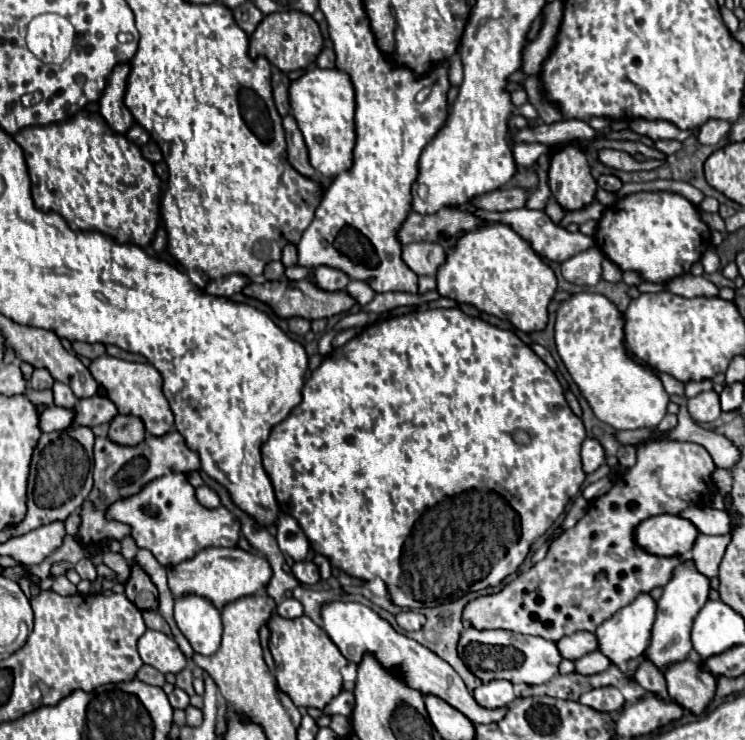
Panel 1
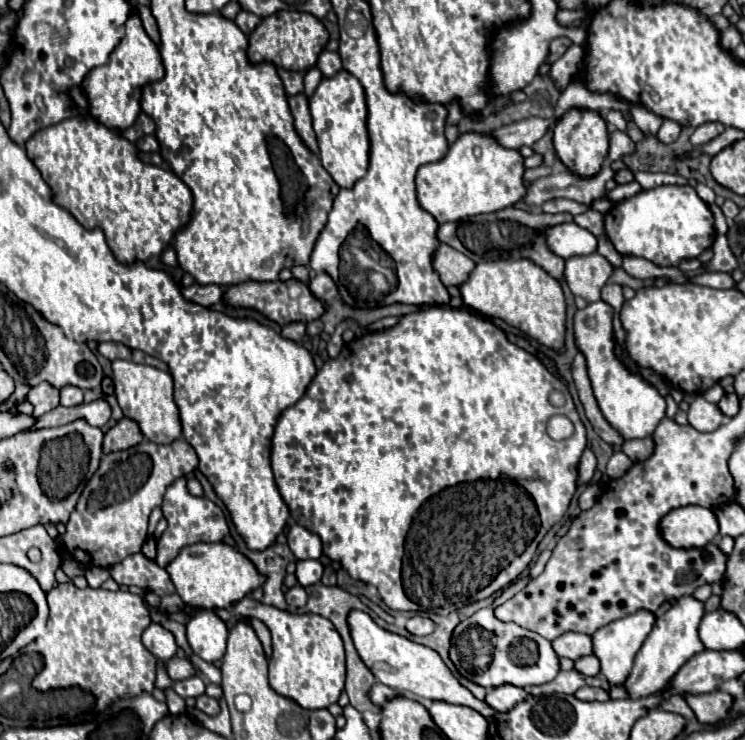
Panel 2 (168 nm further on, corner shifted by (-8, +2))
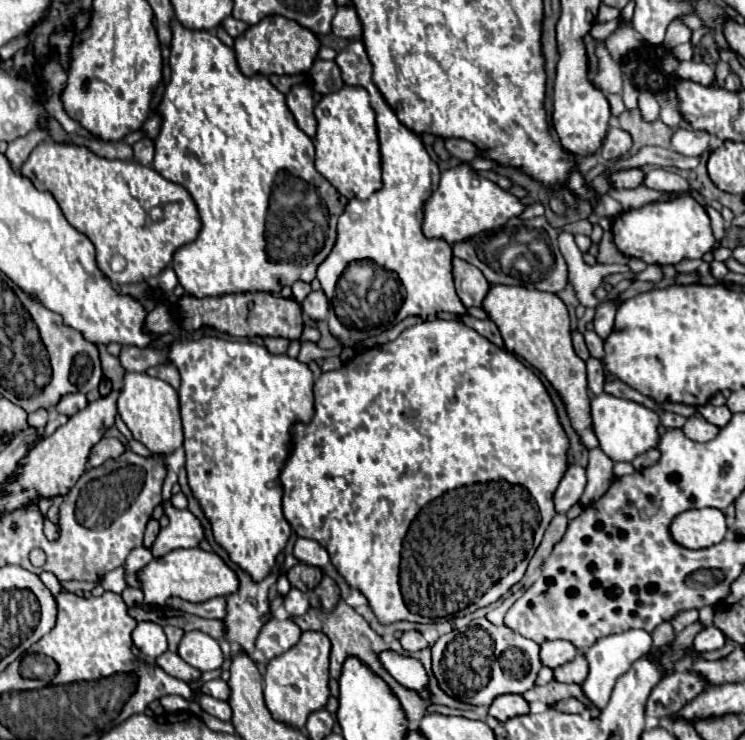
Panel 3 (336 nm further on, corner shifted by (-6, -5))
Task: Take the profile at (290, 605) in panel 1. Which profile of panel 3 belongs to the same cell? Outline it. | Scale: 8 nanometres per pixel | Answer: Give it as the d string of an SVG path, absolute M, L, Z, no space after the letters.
M290 589L290 593L284 597L284 607L286 607L286 611L290 613L290 615L304 615L306 611L308 611L308 607L310 607L310 603L308 603L308 597L306 597L306 593L302 593L300 589Z

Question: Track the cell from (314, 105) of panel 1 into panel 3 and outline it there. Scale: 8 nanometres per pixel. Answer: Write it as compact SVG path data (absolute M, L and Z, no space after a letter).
M344 85L342 89L324 95L318 101L314 115L318 121L314 139L316 169L346 199L368 199L368 195L380 187L380 151L368 91L364 91L364 87Z

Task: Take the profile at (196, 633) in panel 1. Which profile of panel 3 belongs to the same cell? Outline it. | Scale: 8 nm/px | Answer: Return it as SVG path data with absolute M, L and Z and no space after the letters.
M188 631L184 633L180 647L178 647L178 655L192 667L204 671L214 671L220 669L224 657L220 651L220 645L216 639L212 639L208 633L204 631Z

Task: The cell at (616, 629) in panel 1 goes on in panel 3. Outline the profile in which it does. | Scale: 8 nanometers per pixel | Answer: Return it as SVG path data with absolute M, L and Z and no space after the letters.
M628 629L628 631L624 631L624 633L606 635L606 637L598 639L598 641L584 653L586 661L590 663L590 673L588 673L586 681L582 683L584 695L586 695L592 703L596 703L598 707L604 707L604 705L608 703L608 699L610 699L610 693L612 693L612 689L614 689L616 679L618 679L624 671L628 671L628 667L630 667L638 657L646 655L650 649L652 649L652 637L650 637L650 633L644 631L644 629Z

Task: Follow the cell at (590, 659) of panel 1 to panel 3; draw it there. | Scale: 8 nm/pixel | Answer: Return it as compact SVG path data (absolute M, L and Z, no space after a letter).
M578 653L576 659L572 659L572 663L556 667L554 675L556 675L556 681L560 683L584 683L584 679L588 677L588 663Z

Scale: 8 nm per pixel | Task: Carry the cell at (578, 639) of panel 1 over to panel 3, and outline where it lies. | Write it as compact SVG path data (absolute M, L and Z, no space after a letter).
M544 641L540 649L540 659L546 667L560 667L572 661L578 655L578 649L570 641Z

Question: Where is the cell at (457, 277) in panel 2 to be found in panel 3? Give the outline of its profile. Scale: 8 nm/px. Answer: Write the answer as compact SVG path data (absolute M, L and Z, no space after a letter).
M456 257L452 259L452 275L460 301L466 307L480 307L484 295L488 293L488 281L484 279L484 275L470 263Z

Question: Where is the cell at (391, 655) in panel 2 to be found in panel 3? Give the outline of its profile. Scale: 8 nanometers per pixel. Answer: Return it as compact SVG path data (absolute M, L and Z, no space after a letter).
M380 651L378 659L382 667L406 689L416 691L422 699L430 699L428 673L424 665L414 657L404 657L396 651Z

